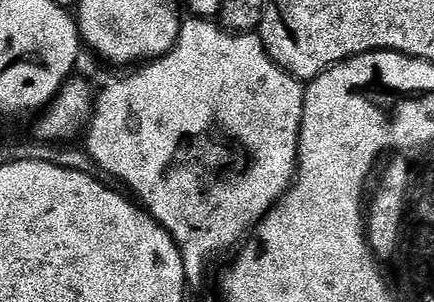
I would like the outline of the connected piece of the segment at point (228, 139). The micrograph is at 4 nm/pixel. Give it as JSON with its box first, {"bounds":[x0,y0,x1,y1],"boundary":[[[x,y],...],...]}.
{"bounds":[83,17,305,280],"boundary":[[[189,17],[181,24],[181,32],[175,41],[175,45],[167,52],[166,55],[161,56],[160,59],[154,59],[146,62],[144,65],[134,66],[132,69],[117,69],[114,75],[105,75],[101,79],[101,88],[98,86],[95,91],[95,102],[93,104],[93,117],[89,120],[89,126],[84,132],[83,140],[85,139],[85,147],[89,150],[89,155],[93,158],[93,163],[101,171],[106,171],[113,179],[118,179],[122,183],[122,188],[130,187],[132,198],[136,200],[140,206],[144,207],[146,213],[153,218],[163,229],[167,229],[167,233],[177,242],[177,247],[181,251],[181,256],[185,262],[185,273],[190,280],[197,279],[205,271],[205,266],[208,265],[212,259],[217,259],[220,255],[225,255],[233,246],[236,248],[238,244],[246,238],[245,234],[252,232],[257,224],[265,218],[265,215],[277,203],[277,200],[282,199],[285,194],[292,187],[294,178],[297,173],[297,147],[301,143],[301,122],[303,121],[303,105],[305,104],[305,87],[302,80],[296,79],[294,75],[289,74],[280,63],[274,63],[273,58],[267,53],[267,49],[263,45],[260,34],[257,33],[238,33],[235,31],[227,31],[224,27],[218,25],[216,22],[207,19],[198,19],[196,17]]]}

